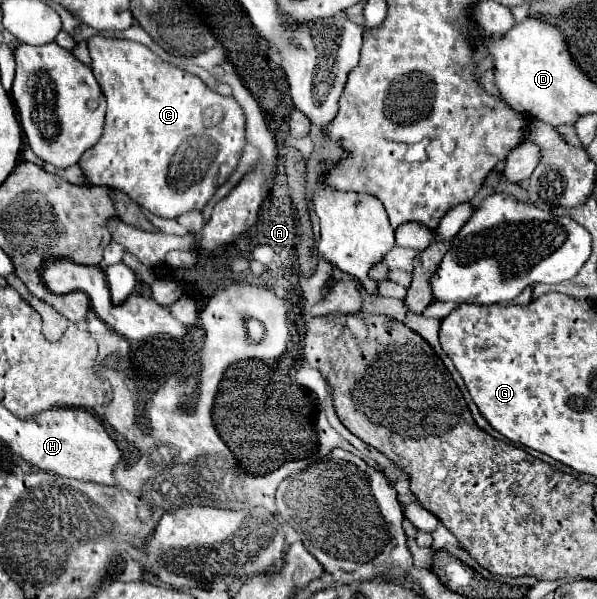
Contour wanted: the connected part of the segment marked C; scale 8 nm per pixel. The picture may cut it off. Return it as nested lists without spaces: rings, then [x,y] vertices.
[[[101,34],[91,36],[89,40],[89,52],[91,52],[91,68],[93,74],[97,78],[97,82],[101,84],[105,98],[107,98],[107,118],[105,118],[105,132],[103,138],[95,144],[95,150],[87,150],[87,154],[83,154],[79,166],[83,168],[85,176],[89,178],[89,182],[93,186],[107,186],[113,190],[119,190],[123,194],[127,194],[133,202],[137,202],[141,208],[147,208],[151,214],[161,216],[161,218],[177,218],[189,210],[203,210],[203,206],[207,204],[207,200],[211,198],[211,184],[223,184],[227,180],[227,174],[231,174],[231,170],[235,170],[239,156],[243,152],[245,146],[245,116],[241,106],[237,104],[237,100],[233,96],[221,96],[217,92],[213,92],[199,76],[179,70],[175,66],[171,66],[169,62],[163,62],[157,54],[153,54],[147,46],[139,44],[139,42],[131,42],[131,40],[117,40],[117,38],[105,38]]]

